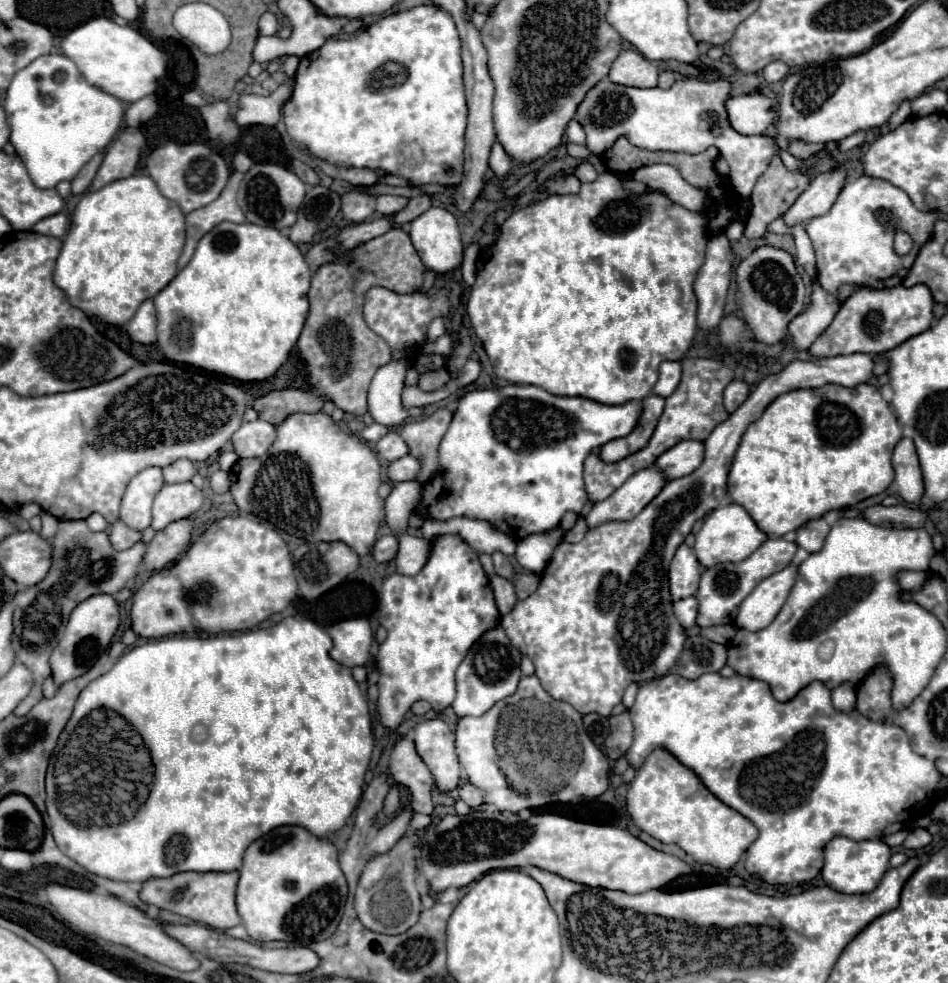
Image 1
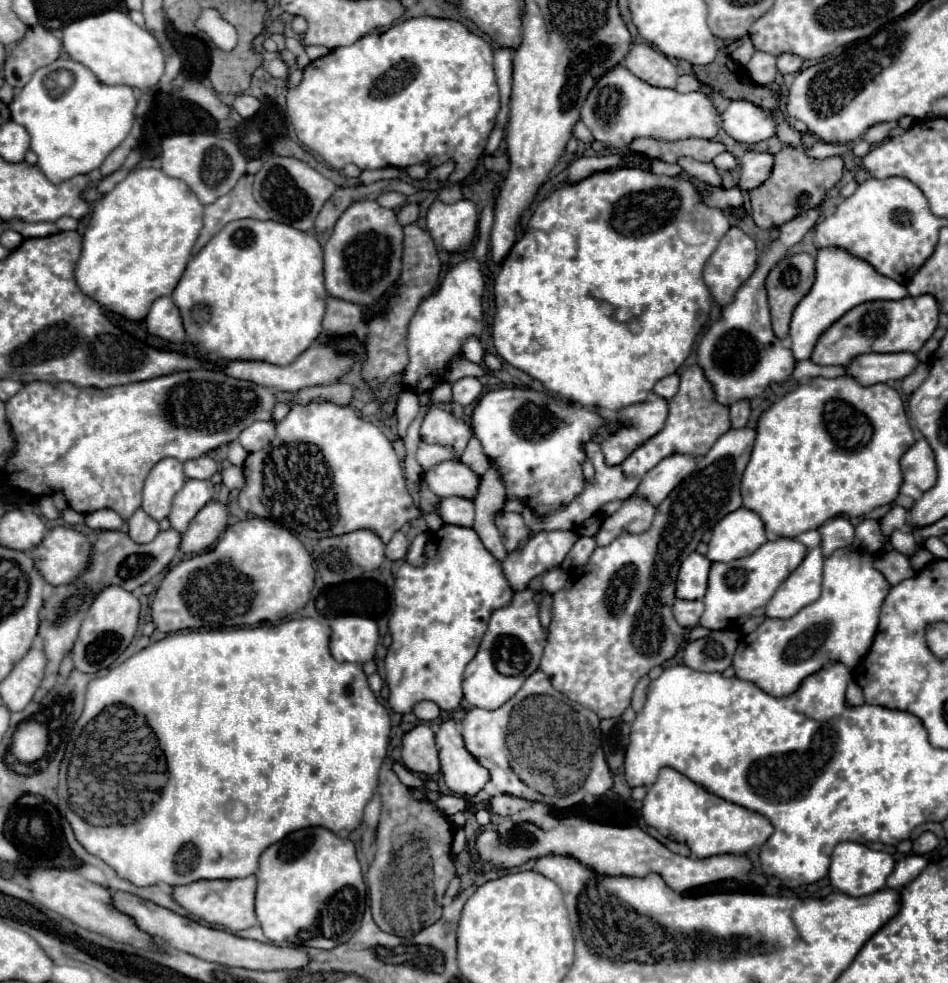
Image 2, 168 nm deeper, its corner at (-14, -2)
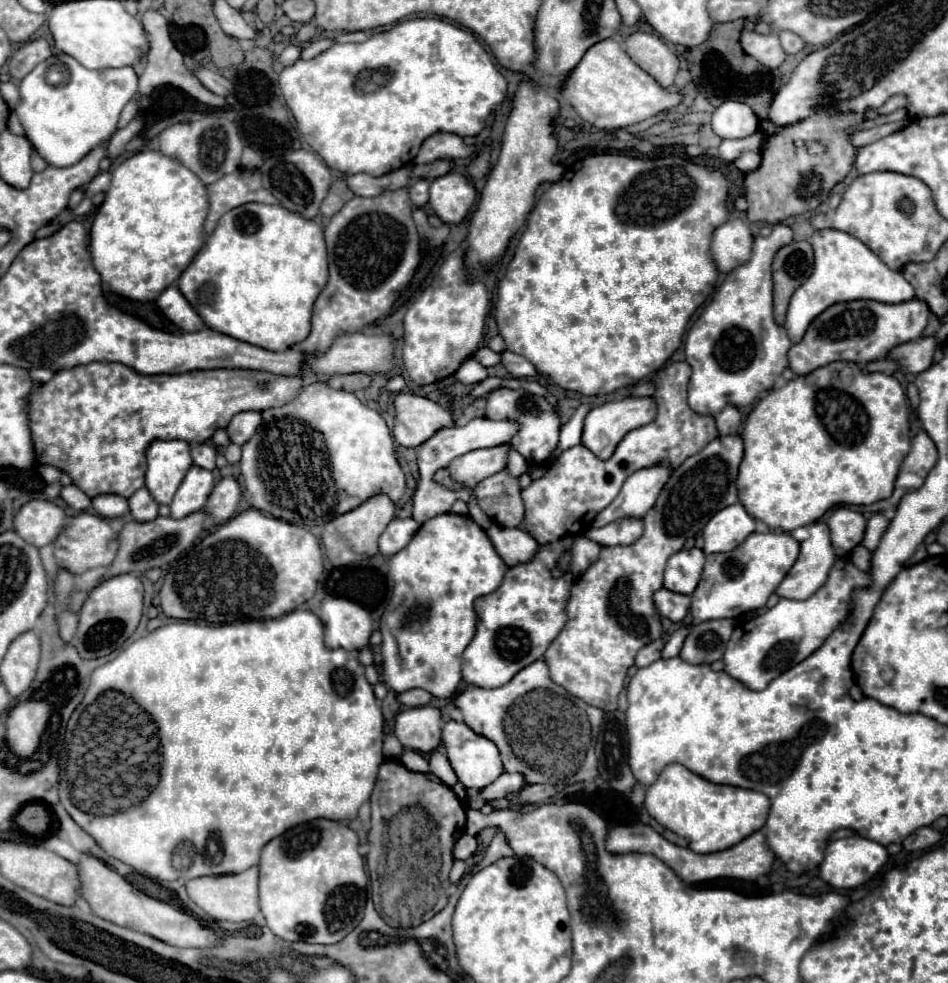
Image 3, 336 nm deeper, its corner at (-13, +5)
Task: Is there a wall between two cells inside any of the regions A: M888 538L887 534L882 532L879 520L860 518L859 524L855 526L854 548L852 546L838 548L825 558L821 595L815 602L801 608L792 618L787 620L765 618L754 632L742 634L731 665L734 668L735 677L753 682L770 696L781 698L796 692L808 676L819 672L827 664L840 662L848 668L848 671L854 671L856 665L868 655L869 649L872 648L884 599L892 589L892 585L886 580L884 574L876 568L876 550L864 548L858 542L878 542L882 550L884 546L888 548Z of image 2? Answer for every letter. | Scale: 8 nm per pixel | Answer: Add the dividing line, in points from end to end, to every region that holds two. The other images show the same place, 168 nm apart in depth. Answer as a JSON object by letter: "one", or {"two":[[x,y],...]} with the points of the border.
{"A":"one"}

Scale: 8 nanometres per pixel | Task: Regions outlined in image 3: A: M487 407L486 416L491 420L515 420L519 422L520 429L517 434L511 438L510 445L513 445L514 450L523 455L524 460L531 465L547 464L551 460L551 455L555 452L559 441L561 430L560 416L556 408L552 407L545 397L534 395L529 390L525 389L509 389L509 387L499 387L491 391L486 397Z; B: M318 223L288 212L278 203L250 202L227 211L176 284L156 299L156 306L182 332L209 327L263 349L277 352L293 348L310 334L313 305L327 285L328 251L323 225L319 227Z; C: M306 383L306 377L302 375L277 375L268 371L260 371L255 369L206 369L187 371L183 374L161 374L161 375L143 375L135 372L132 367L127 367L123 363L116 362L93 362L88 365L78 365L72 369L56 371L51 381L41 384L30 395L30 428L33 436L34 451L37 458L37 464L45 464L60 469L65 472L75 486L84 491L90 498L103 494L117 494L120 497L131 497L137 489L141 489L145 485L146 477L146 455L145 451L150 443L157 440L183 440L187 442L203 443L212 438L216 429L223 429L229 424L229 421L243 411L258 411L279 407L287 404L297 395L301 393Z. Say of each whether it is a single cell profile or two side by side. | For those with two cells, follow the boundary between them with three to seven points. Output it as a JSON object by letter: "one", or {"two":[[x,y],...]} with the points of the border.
{"A":"one","B":{"two":[[176,284],[179,291],[206,326]]},"C":"one"}

